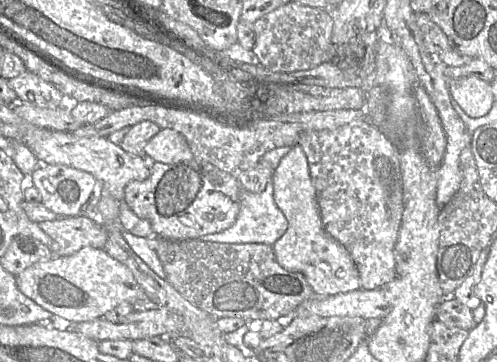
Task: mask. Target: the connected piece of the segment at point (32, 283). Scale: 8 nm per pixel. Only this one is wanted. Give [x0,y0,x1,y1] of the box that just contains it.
[16,247,156,323]

